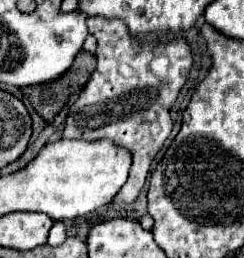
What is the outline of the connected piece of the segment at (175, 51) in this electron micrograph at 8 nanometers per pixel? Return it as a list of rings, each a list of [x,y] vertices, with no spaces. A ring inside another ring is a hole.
[[[93,16],[87,24],[89,32],[97,38],[97,68],[93,70],[89,82],[81,90],[75,104],[69,108],[63,138],[89,142],[111,140],[115,146],[127,148],[131,152],[131,176],[125,188],[113,198],[109,206],[113,210],[121,210],[137,200],[151,170],[151,162],[155,160],[157,152],[173,130],[169,110],[181,86],[187,82],[193,56],[185,40],[173,40],[165,46],[139,44],[129,36],[123,22]],[[161,54],[165,54],[165,74],[157,76],[151,68],[151,62]]]

